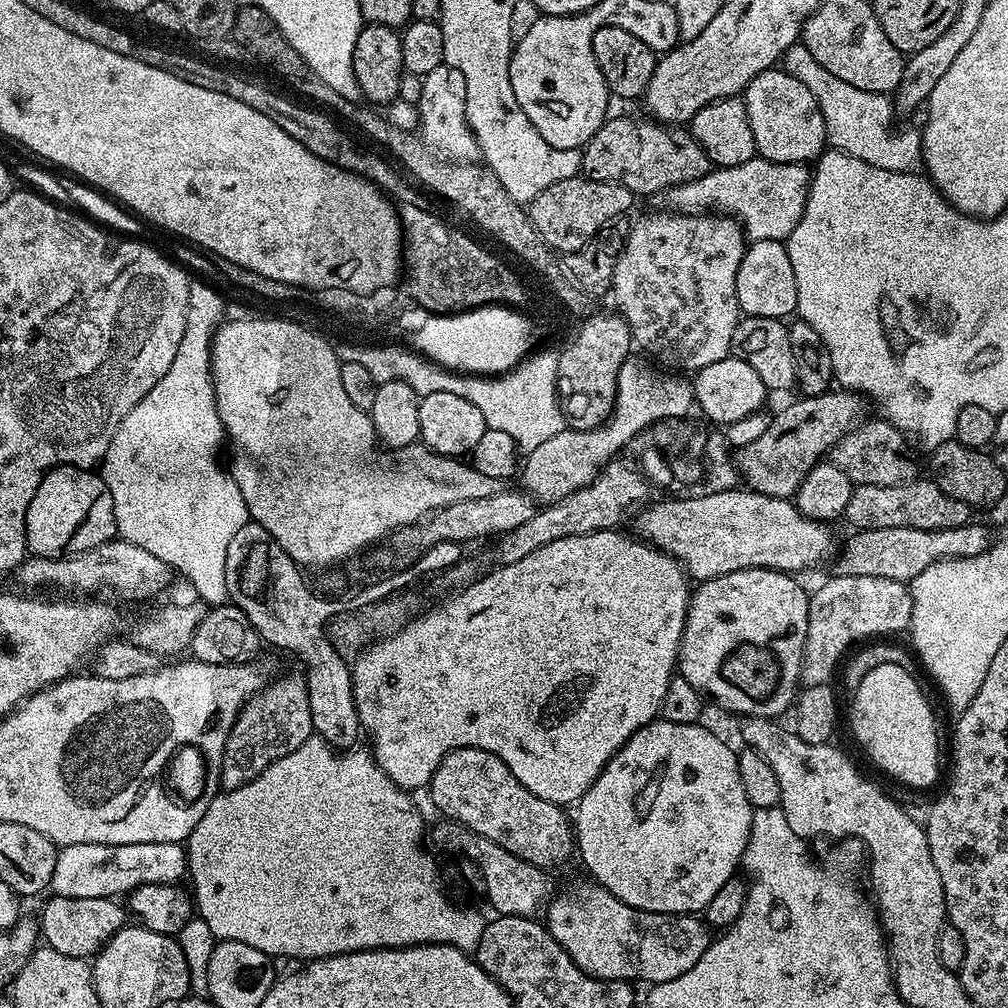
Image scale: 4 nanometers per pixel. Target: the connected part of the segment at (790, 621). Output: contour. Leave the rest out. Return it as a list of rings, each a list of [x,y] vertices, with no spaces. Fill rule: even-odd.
[[[747,568],[734,570],[734,574],[722,574],[709,580],[699,581],[695,585],[688,601],[688,613],[684,623],[684,633],[680,639],[680,655],[678,657],[678,672],[687,682],[694,686],[694,690],[702,697],[713,700],[720,708],[728,712],[737,712],[740,718],[763,716],[780,718],[784,711],[795,705],[800,684],[800,671],[804,661],[804,643],[806,642],[806,626],[808,625],[809,593],[804,593],[804,588],[799,584],[795,575],[786,572],[776,572],[773,568]]]

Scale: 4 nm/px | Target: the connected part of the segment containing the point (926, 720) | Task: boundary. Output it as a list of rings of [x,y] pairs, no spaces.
[[[897,664],[874,666],[862,682],[851,693],[852,696],[852,732],[864,752],[885,772],[893,776],[900,784],[909,784],[912,788],[928,788],[940,776],[940,740],[936,737],[936,720],[932,717],[932,708],[924,697],[913,673]]]

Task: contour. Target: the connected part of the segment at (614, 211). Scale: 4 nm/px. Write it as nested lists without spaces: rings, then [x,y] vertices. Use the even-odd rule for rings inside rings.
[[[577,174],[562,182],[554,182],[554,186],[546,186],[546,190],[542,190],[542,194],[538,194],[538,198],[527,205],[526,211],[534,230],[549,248],[560,254],[573,254],[596,240],[611,220],[630,211],[632,200],[634,201],[634,194],[626,190],[626,186],[589,180],[587,176]]]

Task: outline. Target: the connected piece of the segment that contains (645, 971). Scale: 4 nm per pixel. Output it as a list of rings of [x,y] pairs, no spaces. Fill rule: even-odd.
[[[587,882],[547,905],[546,927],[583,972],[599,980],[645,980],[651,986],[686,974],[706,954],[714,939],[699,915],[658,914],[626,906],[601,884]]]

